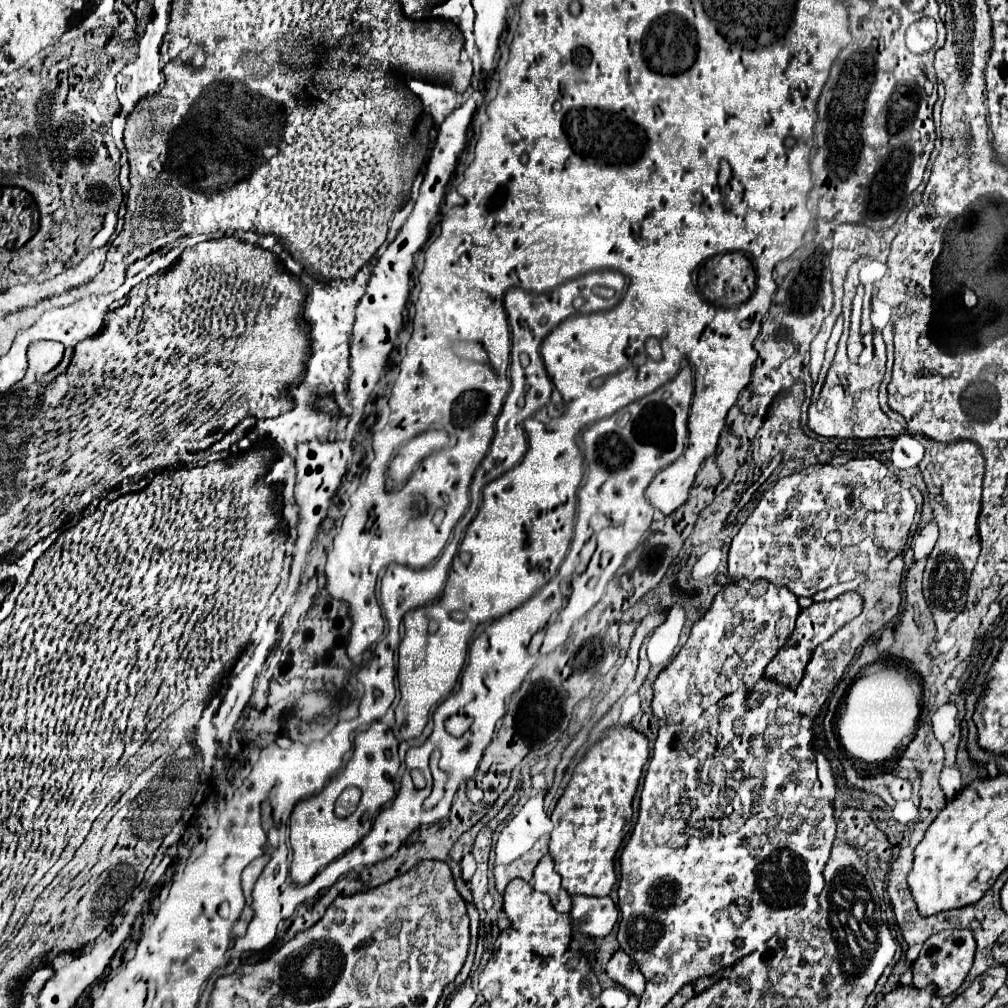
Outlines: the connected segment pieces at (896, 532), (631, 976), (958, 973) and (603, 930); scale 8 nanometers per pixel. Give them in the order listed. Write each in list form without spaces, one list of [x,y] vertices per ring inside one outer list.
[[[853,458],[853,460],[847,460],[845,464],[839,464],[839,466],[833,466],[833,464],[813,464],[813,466],[801,468],[797,472],[777,480],[777,484],[771,486],[763,494],[763,498],[757,504],[755,512],[747,518],[747,522],[741,526],[741,530],[731,540],[731,546],[729,546],[729,576],[731,576],[731,580],[747,578],[751,582],[757,580],[757,578],[765,578],[765,580],[769,580],[773,584],[787,586],[795,596],[813,596],[815,592],[825,590],[825,588],[829,588],[833,584],[847,582],[847,580],[853,580],[853,578],[857,578],[861,574],[869,574],[873,570],[885,568],[891,558],[895,558],[895,556],[899,556],[903,552],[903,548],[907,544],[907,538],[909,538],[911,524],[913,524],[913,516],[915,516],[915,500],[913,500],[911,492],[905,490],[899,484],[899,478],[885,464],[881,464],[879,460],[875,460],[875,458]]]
[[[615,952],[613,958],[607,962],[607,976],[623,986],[627,992],[641,996],[645,988],[643,974],[635,968],[635,962],[625,952]]]
[[[943,930],[937,932],[923,944],[917,960],[913,962],[913,986],[915,988],[925,988],[925,986],[935,986],[935,996],[943,998],[953,992],[965,982],[971,964],[973,964],[973,954],[975,954],[975,940],[969,930]]]
[[[573,896],[573,926],[587,936],[603,938],[607,936],[615,922],[617,922],[617,906],[613,900],[607,898],[587,898],[587,896]]]

